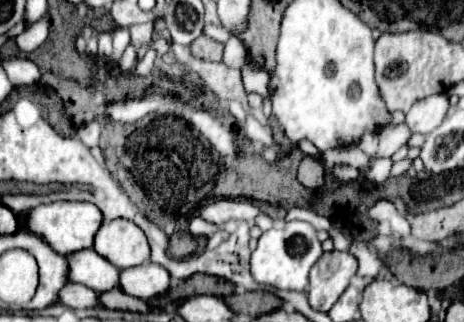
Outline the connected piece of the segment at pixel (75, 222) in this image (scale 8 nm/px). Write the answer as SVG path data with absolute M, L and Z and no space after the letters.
M63 200L29 208L25 212L19 212L17 218L19 218L23 230L27 230L29 234L37 234L39 238L45 238L45 242L49 242L49 246L63 256L67 256L75 250L91 248L95 232L99 230L99 226L103 222L97 206L93 206L89 202L63 202Z

